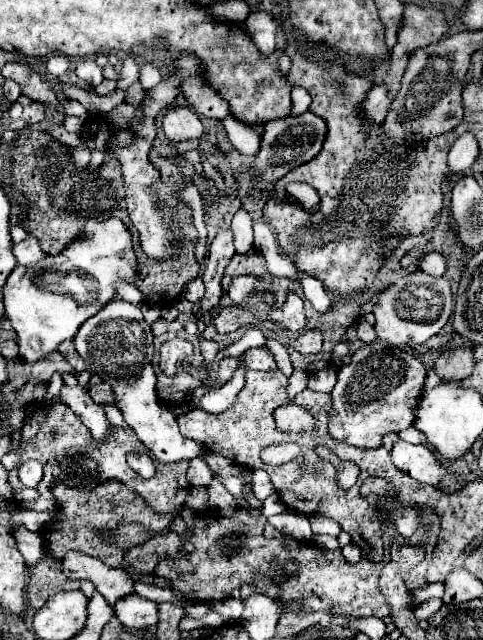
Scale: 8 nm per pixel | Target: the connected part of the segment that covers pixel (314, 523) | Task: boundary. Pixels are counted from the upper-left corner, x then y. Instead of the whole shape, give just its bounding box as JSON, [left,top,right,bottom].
[309,514,341,537]

